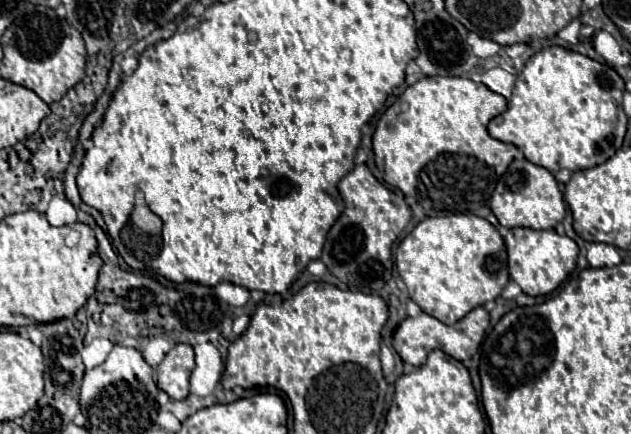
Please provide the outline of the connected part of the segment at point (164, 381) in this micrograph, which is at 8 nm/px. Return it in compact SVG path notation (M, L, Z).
M178 343L168 351L164 361L158 365L158 387L166 391L172 399L188 397L188 379L194 369L194 349L190 345Z

